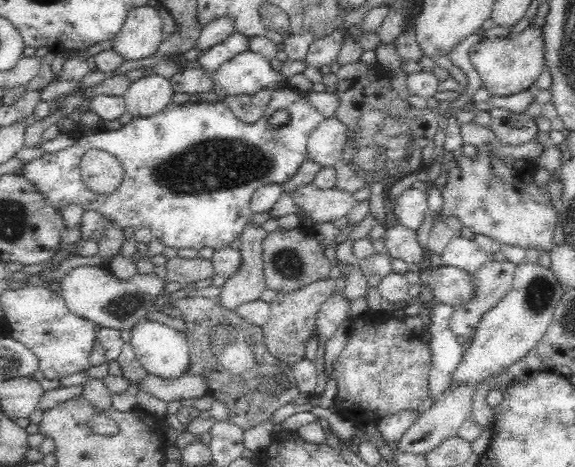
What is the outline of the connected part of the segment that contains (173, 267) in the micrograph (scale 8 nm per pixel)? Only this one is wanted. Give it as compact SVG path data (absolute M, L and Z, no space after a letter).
M169 258L165 264L167 269L167 282L194 283L214 276L215 272L210 259L194 258Z

